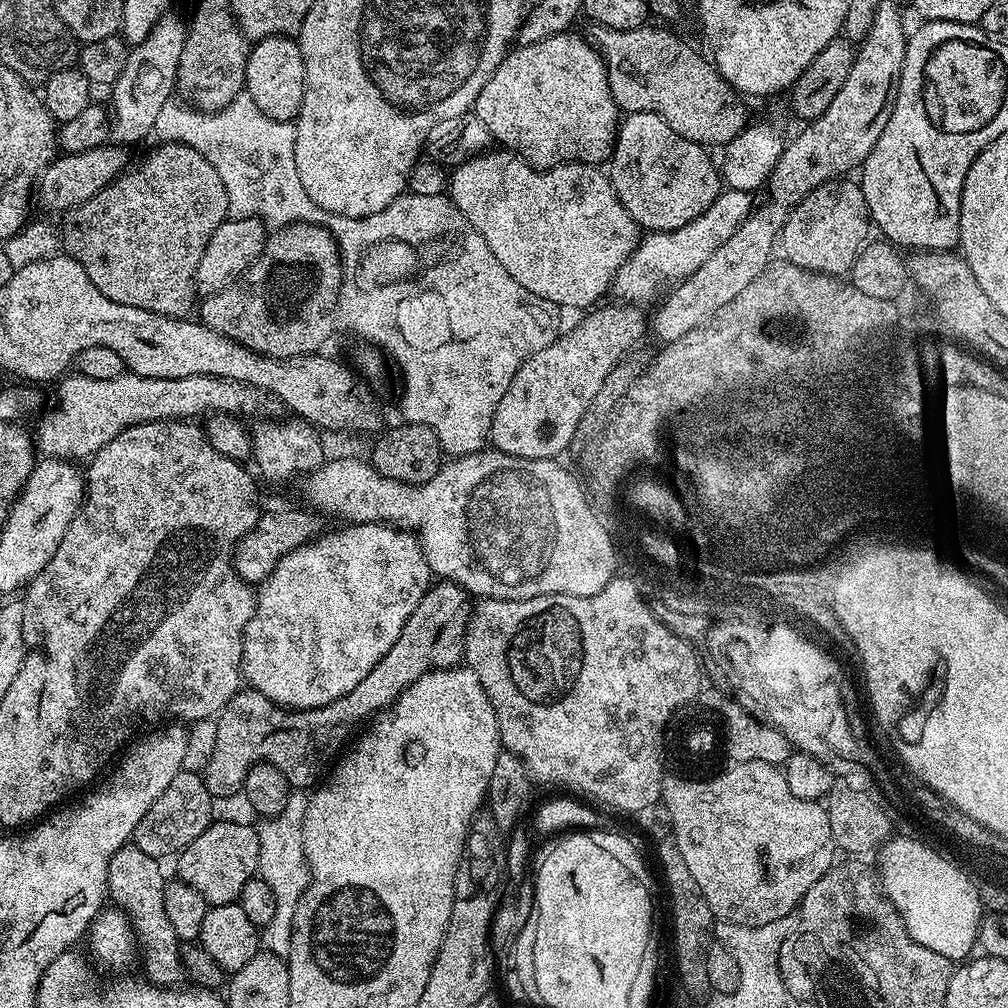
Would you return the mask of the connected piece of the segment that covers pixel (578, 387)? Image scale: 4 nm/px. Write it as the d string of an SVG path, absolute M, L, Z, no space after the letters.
M619 306L619 307L620 308L601 307L599 310L596 310L596 311L601 310L601 312L593 311L591 314L588 314L588 315L593 314L593 316L586 317L585 320L581 322L581 324L574 325L573 328L569 330L569 332L567 329L567 331L565 331L563 334L557 336L557 338L554 342L550 342L550 346L546 346L542 350L538 350L534 354L530 354L529 356L526 357L526 359L524 359L524 361L522 362L522 366L518 366L518 370L514 374L514 378L512 379L512 381L510 382L510 386L506 390L506 394L502 394L502 402L498 402L498 406L494 410L494 418L492 419L492 430L490 433L490 444L491 444L491 447L493 449L495 449L495 451L504 452L506 455L517 456L518 458L526 458L527 460L551 460L553 458L559 457L559 455L558 455L559 452L562 452L562 454L564 454L569 451L569 448L571 446L571 439L574 438L574 432L577 430L579 422L582 421L582 416L583 416L583 414L585 414L586 408L588 406L590 406L590 401L592 401L592 399L594 398L594 394L598 394L598 390L602 390L602 386L606 382L606 374L610 374L610 370L614 370L614 366L616 364L620 363L621 360L625 359L625 357L627 357L629 355L629 353L631 353L628 351L630 351L631 348L634 347L635 344L638 343L639 340L643 338L644 332L645 332L645 336L646 336L646 316L645 316L645 320L644 320L643 314L640 313L643 311L637 310L635 307L632 307L632 306Z

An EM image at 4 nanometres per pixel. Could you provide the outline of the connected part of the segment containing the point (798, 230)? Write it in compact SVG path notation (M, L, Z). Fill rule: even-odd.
M852 178L827 180L788 213L782 229L782 252L790 262L796 262L808 271L843 276L851 273L854 258L858 258L869 239L868 228L870 232L866 198L859 183Z

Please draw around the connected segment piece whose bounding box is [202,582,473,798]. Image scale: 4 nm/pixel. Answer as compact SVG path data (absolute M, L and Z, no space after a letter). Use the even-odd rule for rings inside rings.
M433 583L422 598L422 602L418 602L414 614L410 614L406 626L402 626L402 634L398 642L394 642L394 646L386 650L386 658L382 658L382 662L378 662L378 666L374 666L374 670L370 670L370 674L366 674L366 678L362 678L362 682L358 682L358 686L354 686L350 694L342 694L342 698L326 706L318 706L310 710L279 708L270 698L266 698L266 694L262 694L254 687L248 686L236 692L234 698L226 702L219 716L215 717L218 726L218 742L214 742L214 754L210 756L210 762L204 767L202 773L209 794L213 798L232 796L235 792L237 795L244 787L249 770L256 764L274 766L284 775L286 782L293 789L308 790L319 785L322 777L333 767L334 761L353 739L352 731L355 730L356 724L363 725L383 712L385 708L391 708L396 699L424 673L434 672L438 668L455 668L463 661L464 635L468 629L468 618L473 610L473 605L468 604L468 600L470 601L469 593L456 584Z

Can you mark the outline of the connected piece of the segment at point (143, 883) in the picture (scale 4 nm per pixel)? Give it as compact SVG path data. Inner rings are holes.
M133 846L119 848L110 858L110 870L108 871L108 896L111 903L120 911L128 913L128 918L132 922L138 937L138 948L142 953L142 964L144 960L144 972L151 983L162 987L171 988L179 985L185 979L184 958L182 955L182 941L178 934L174 934L174 926L170 923L170 918L166 914L166 906L162 906L162 894L166 883L166 875L160 869L161 861L147 854L142 854L141 850Z

